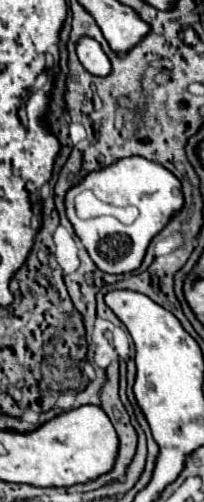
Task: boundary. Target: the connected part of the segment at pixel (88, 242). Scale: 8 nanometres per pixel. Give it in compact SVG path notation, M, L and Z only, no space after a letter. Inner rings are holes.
M125 157L111 163L109 167L91 171L79 185L71 187L65 196L67 219L73 225L93 263L105 273L129 273L137 269L143 261L149 241L169 223L171 215L177 213L181 207L183 193L179 179L175 179L175 175L171 175L171 171L167 171L163 165L147 161L143 157ZM83 189L93 191L97 199L115 207L135 205L139 209L137 221L131 225L123 225L115 217L95 217L89 221L81 221L75 212L74 199Z

